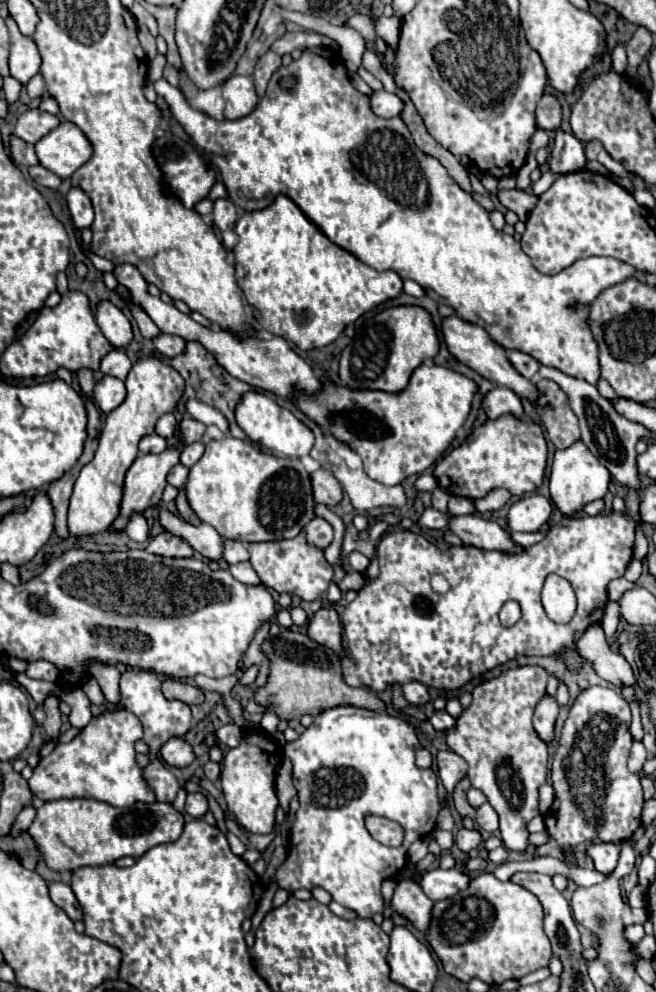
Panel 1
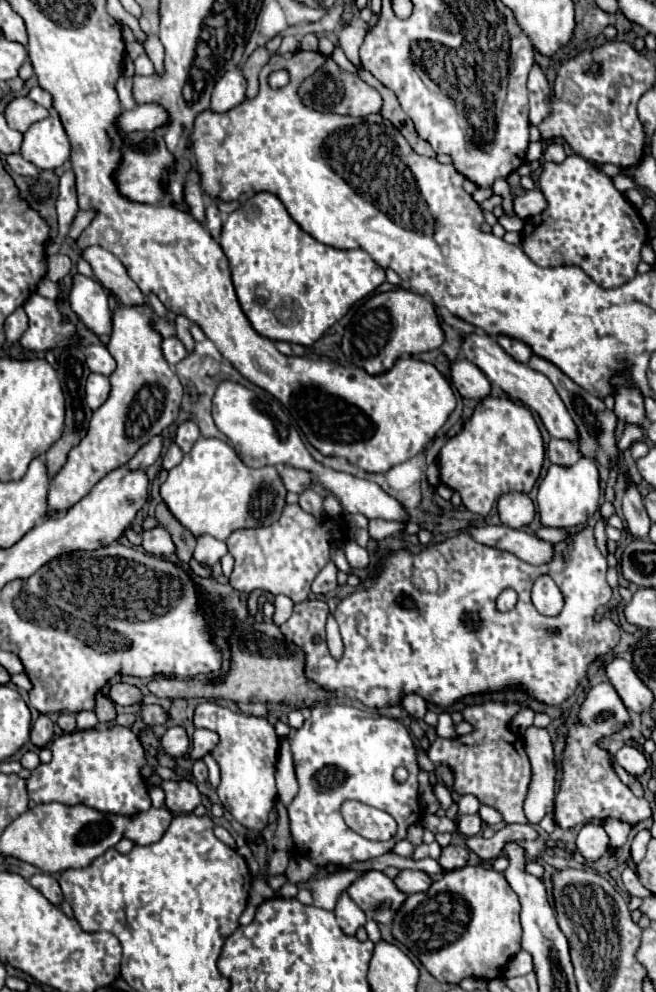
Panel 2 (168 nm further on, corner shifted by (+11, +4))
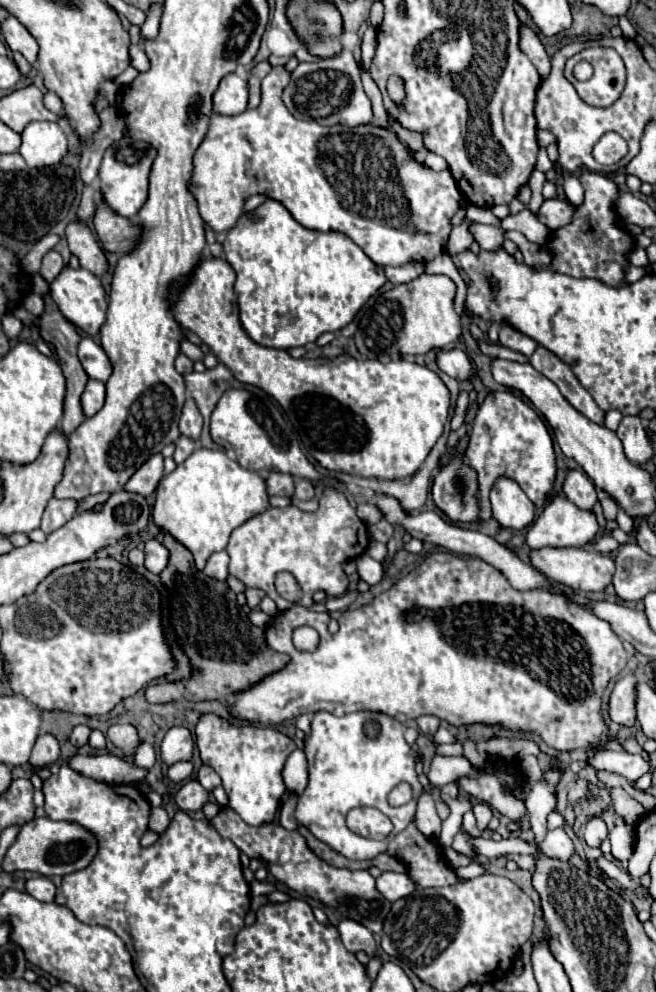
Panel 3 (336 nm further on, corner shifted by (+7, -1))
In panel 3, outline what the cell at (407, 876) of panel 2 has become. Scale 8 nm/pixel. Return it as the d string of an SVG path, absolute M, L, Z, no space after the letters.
M384 872L378 880L376 880L376 888L382 892L382 896L386 896L386 900L396 902L400 898L410 896L416 890L414 880L408 874L398 874L398 872Z

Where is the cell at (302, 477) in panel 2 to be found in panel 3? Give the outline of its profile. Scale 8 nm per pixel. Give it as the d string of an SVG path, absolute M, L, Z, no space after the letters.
M272 472L272 474L268 474L266 484L268 484L270 496L290 496L290 498L294 496L296 482L292 476L286 476L282 472Z

